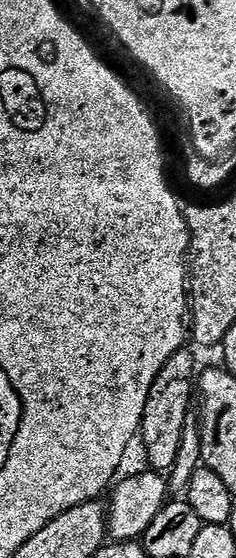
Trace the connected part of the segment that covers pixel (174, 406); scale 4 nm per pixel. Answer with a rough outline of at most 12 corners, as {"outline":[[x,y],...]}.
{"outline":[[179,350],[158,372],[138,435],[147,464],[178,458],[198,386],[196,358]]}

